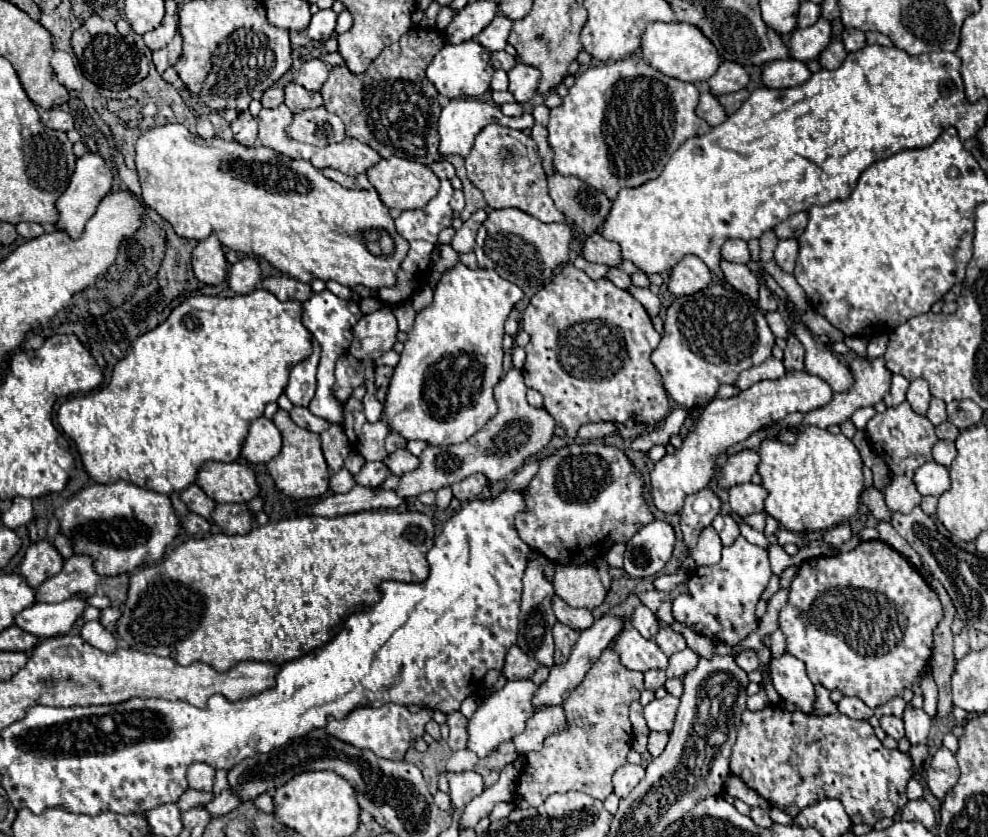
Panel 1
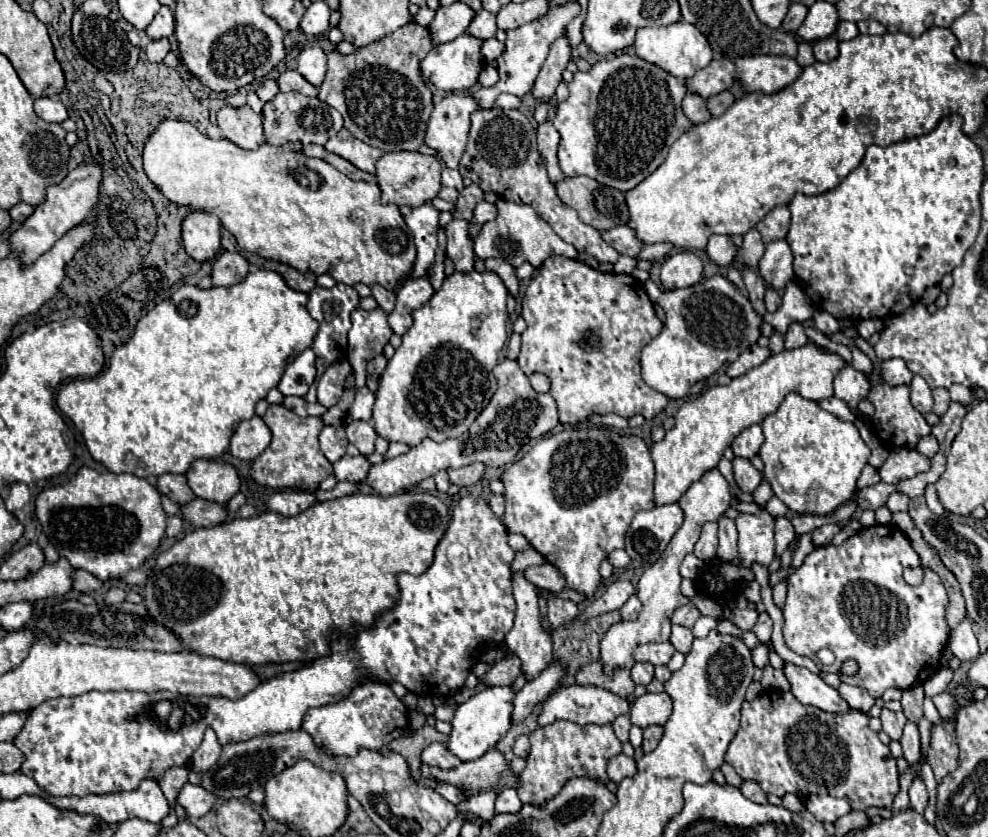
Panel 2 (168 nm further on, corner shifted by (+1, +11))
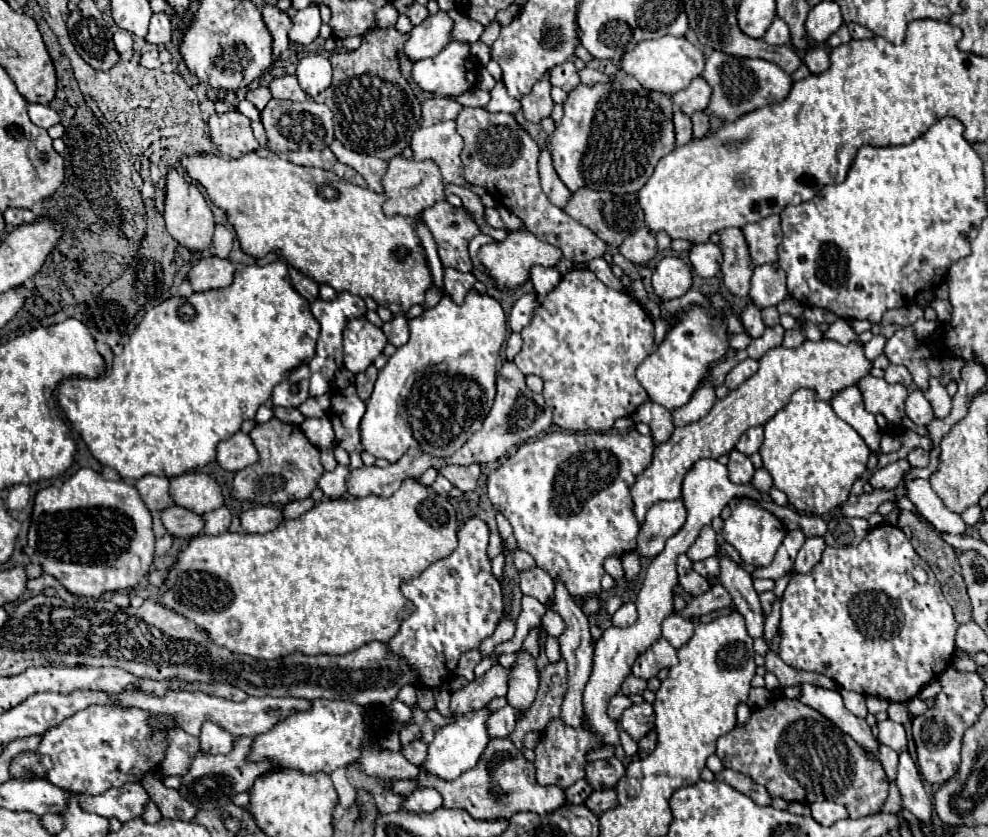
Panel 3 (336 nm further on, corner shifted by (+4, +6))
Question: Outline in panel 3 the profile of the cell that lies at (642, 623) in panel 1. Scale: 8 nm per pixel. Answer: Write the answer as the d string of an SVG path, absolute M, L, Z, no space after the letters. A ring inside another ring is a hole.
M624 603L624 605L612 615L612 623L614 623L616 627L630 627L630 625L636 623L636 617L638 617L638 613L636 613L634 603Z

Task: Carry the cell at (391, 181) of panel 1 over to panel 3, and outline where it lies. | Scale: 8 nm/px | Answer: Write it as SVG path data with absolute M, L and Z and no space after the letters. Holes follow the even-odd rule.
M392 157L388 161L388 169L382 177L382 187L386 195L384 203L384 215L402 215L402 217L416 217L426 207L432 207L436 201L444 199L444 183L442 175L434 161L416 161L416 159L404 159L404 157Z

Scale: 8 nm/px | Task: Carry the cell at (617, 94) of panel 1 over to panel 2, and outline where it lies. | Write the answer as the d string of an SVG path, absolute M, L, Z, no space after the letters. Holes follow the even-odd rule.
M625 52L615 54L615 58L609 60L599 60L589 72L577 72L575 80L569 84L569 98L557 106L559 112L553 120L555 130L561 134L561 170L565 172L565 176L585 174L621 192L635 188L641 180L645 180L663 164L671 144L691 128L691 122L681 110L681 100L685 92L685 82L673 78L659 66L653 66Z

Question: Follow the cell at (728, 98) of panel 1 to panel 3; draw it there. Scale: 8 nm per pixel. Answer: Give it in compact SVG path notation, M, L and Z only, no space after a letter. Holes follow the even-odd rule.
M698 111L692 115L692 123L694 123L694 137L702 137L708 133L710 129L710 117L704 111Z

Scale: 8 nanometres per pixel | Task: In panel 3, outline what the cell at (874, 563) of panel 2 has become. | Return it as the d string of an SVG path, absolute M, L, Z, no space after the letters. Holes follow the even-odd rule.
M882 523L882 525L874 527L874 529L870 529L868 535L854 547L826 547L820 563L810 573L796 573L790 579L790 583L788 583L788 587L786 587L784 595L782 595L782 619L780 619L780 637L782 639L780 639L778 655L790 667L826 675L828 679L832 679L842 689L850 689L850 691L856 691L860 695L876 695L876 697L882 697L882 699L888 699L888 701L902 701L904 703L904 701L910 701L912 697L916 697L926 683L930 683L942 671L946 671L946 667L952 661L952 653L954 653L956 629L958 629L958 623L954 621L952 607L948 605L948 601L946 601L946 597L942 593L942 587L940 587L938 579L934 577L934 573L930 571L930 567L918 557L918 553L912 549L908 537L898 527ZM916 565L920 565L928 573L928 581L924 585L916 583L914 577L912 577L912 571L914 571Z

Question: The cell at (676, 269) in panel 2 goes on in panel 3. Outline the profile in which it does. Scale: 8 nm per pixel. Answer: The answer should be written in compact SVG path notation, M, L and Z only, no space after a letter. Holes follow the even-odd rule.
M664 257L654 269L652 287L662 301L682 297L692 287L692 271L680 257Z

